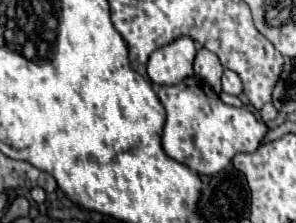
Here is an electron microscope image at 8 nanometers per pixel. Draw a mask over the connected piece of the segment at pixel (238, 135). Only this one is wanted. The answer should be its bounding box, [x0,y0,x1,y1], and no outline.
[158,77,270,175]

